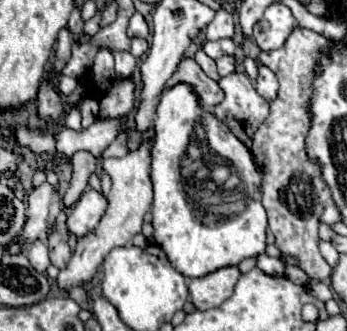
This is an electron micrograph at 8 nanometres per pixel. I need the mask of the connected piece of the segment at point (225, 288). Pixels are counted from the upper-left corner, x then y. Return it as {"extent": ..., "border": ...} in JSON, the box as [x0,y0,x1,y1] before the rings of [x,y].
{"extent":[188,267,240,311],"border":[[[220,267],[210,275],[190,279],[188,289],[190,289],[192,303],[196,305],[196,309],[202,311],[222,305],[232,295],[238,277],[240,277],[238,267]]]}

